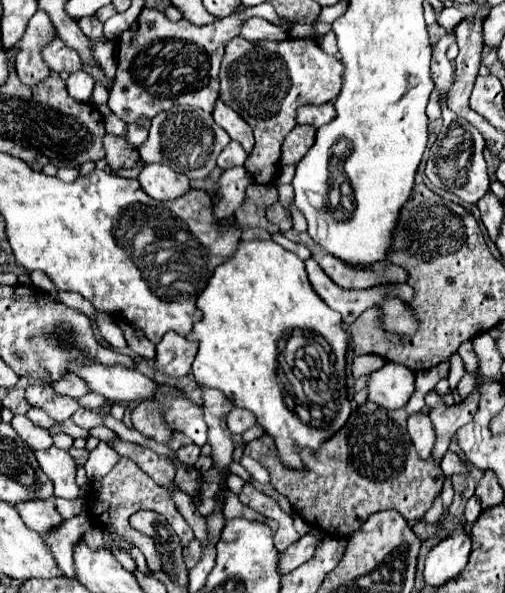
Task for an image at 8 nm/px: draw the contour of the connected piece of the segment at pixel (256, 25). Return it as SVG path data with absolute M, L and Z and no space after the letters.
M252 17L244 23L242 27L242 37L246 37L248 41L262 41L262 39L268 39L268 41L286 41L290 39L288 31L284 31L282 27L276 27L260 17Z

